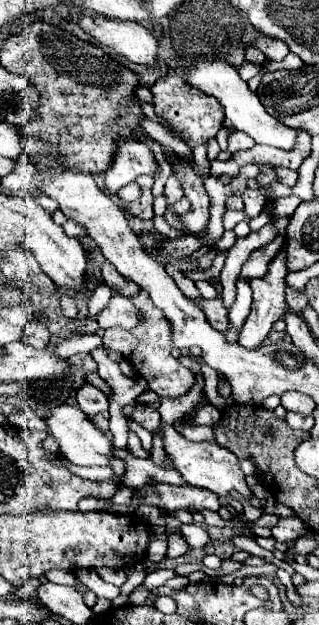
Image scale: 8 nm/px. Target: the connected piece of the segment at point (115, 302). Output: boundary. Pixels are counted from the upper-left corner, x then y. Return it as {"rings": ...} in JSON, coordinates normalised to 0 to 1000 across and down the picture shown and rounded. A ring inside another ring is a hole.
{"rings":[[[354,470],[348,480],[342,480],[342,486],[335,486],[335,493],[317,496],[298,509],[273,509],[254,518],[248,531],[292,534],[310,525],[335,528],[335,525],[354,525],[354,522],[411,528],[411,525],[423,525],[436,518],[442,518],[442,499],[436,499],[436,493],[404,477]]]}

